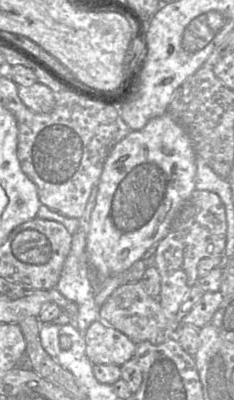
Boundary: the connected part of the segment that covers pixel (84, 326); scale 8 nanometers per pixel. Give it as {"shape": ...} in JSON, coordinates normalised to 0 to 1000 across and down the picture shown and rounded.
{"shape":[[[338,565],[312,585],[299,630],[274,658],[239,723],[333,765],[329,825],[359,840],[380,815],[423,798],[423,770],[380,703],[368,635],[372,578]]]}

